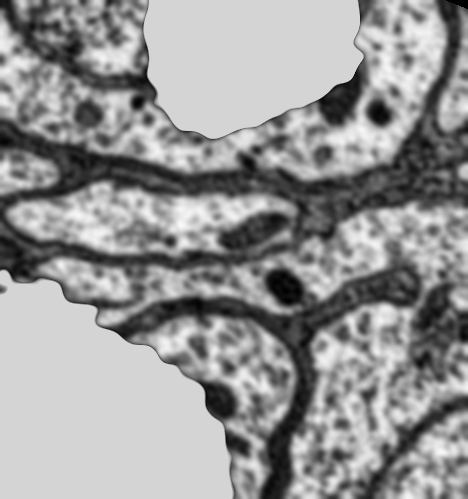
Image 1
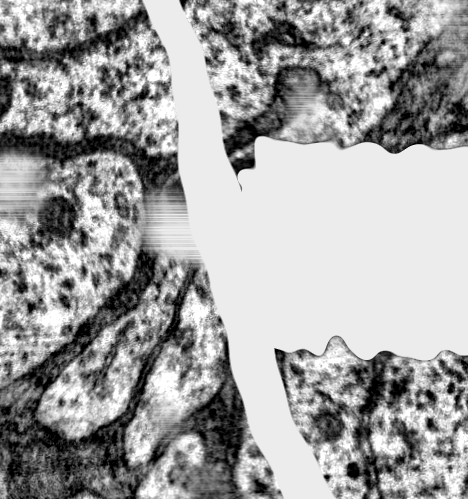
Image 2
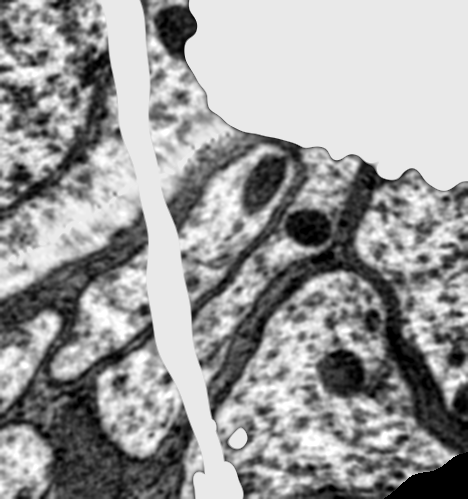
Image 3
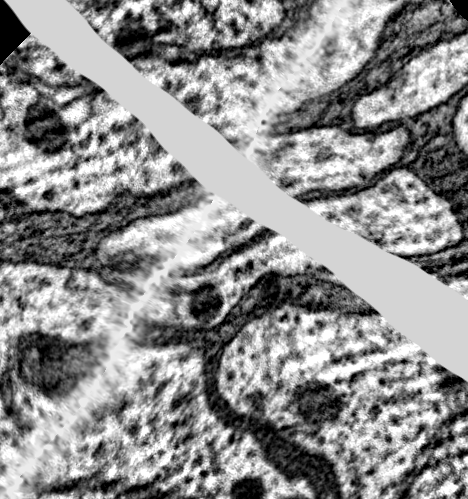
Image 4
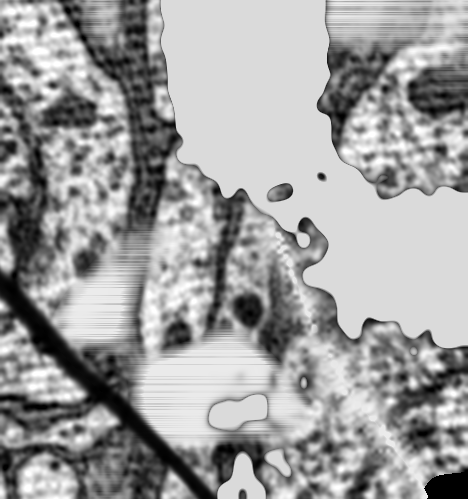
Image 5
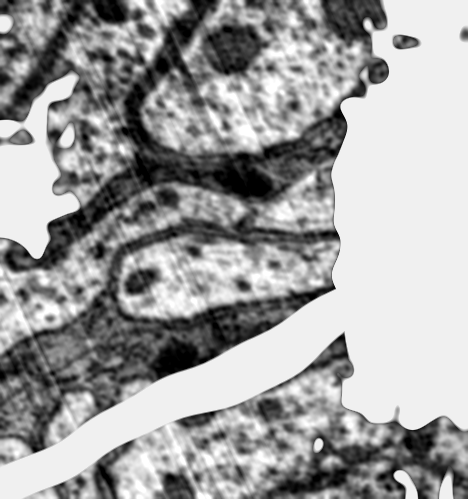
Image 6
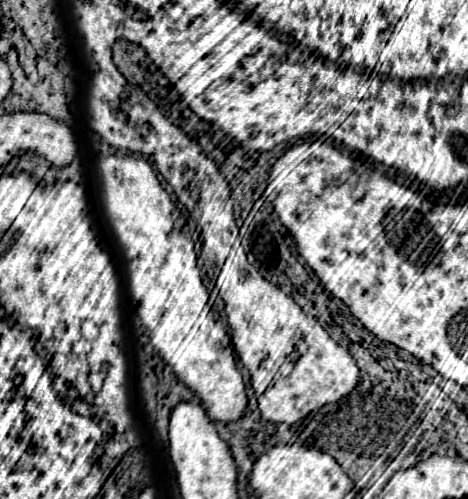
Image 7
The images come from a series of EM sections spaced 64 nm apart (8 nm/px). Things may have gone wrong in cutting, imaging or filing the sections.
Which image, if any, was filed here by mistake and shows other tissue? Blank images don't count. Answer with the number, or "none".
none

